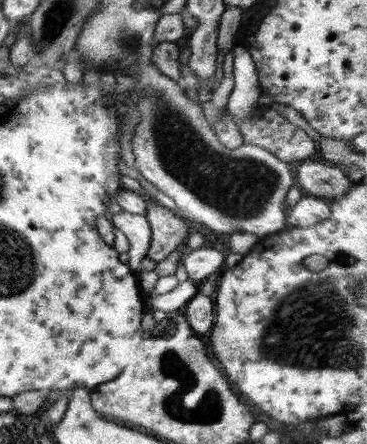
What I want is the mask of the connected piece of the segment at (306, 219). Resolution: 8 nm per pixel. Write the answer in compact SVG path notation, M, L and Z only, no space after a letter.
M303 194L294 206L288 208L285 226L307 227L326 220L326 216L330 216L330 208L322 198Z

